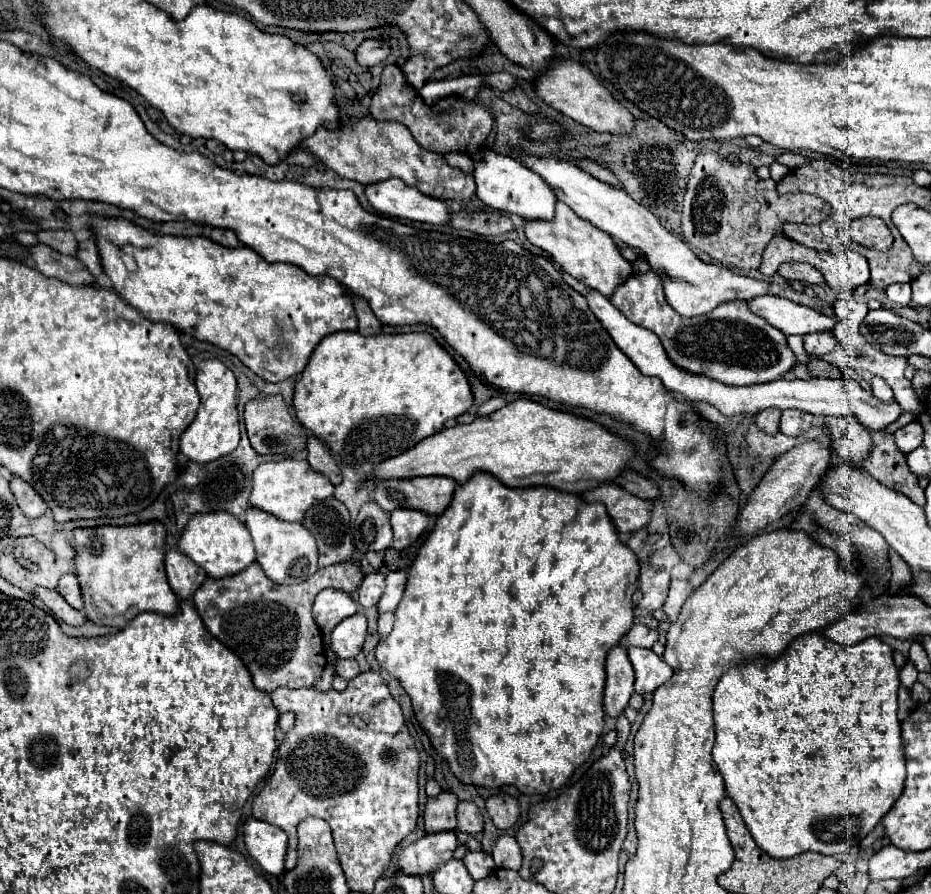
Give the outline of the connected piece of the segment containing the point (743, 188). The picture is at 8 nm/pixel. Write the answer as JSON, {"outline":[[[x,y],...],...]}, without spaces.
{"outline":[[[699,152],[687,182],[681,226],[691,246],[707,252],[713,260],[729,268],[748,272],[759,270],[763,250],[773,238],[773,232],[781,230],[785,222],[817,224],[825,220],[829,212],[831,208],[811,194],[779,196],[775,182],[759,180],[753,166],[731,164],[717,152]]]}

